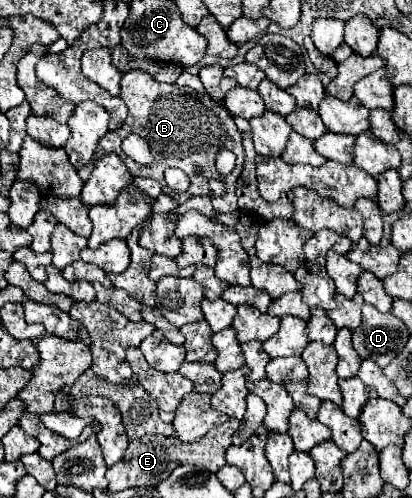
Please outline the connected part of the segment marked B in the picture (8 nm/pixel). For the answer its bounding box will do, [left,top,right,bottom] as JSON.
[92,70,244,212]

